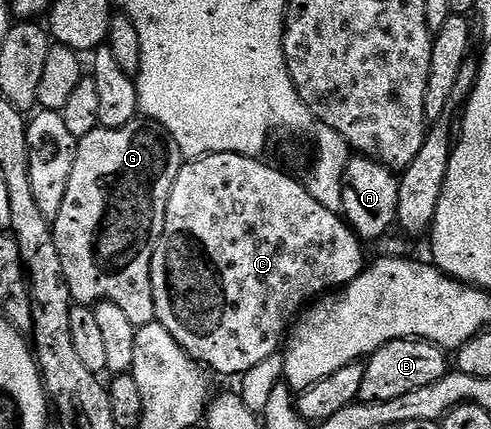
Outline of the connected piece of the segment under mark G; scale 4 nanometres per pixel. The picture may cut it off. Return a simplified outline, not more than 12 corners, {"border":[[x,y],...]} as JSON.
{"border":[[144,117],[78,139],[55,249],[74,304],[156,320],[183,156]]}

